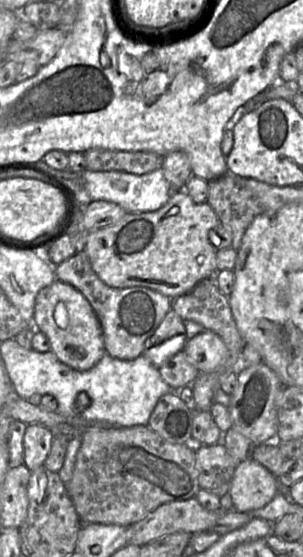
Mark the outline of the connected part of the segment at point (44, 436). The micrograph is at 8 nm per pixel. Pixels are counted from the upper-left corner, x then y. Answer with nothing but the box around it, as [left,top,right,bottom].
[24,424,53,472]

